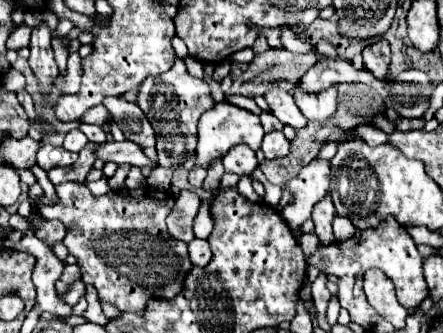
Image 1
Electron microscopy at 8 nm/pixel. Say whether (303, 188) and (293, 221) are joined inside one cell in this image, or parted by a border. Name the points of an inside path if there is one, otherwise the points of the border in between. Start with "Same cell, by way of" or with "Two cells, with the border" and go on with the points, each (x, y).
Same cell, by way of (302, 204)

